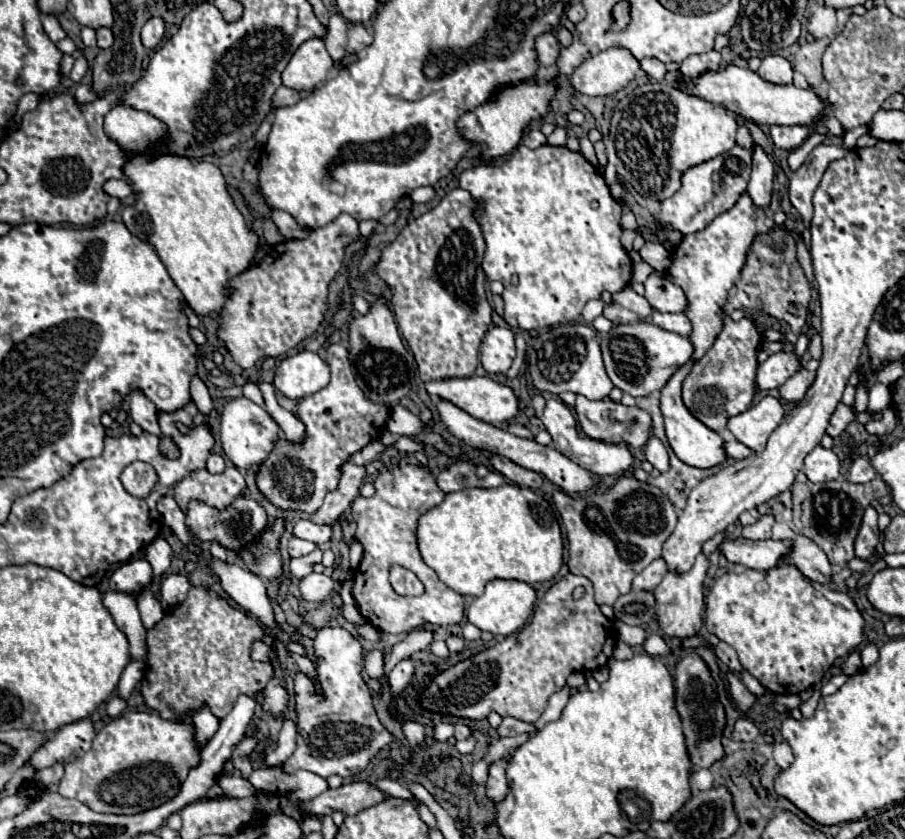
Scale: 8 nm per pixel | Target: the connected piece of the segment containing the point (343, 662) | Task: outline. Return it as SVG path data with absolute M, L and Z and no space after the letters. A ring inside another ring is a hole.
M325 627L315 637L313 663L317 667L317 681L323 685L325 695L317 695L313 689L313 679L303 673L295 677L295 709L297 709L297 749L283 763L287 773L299 769L313 771L321 777L333 773L341 777L351 777L363 771L369 761L393 741L393 735L379 723L371 693L361 677L363 667L363 647L357 637L353 637L343 627Z

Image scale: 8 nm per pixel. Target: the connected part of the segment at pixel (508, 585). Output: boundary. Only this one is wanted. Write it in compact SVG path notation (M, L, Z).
M493 579L487 583L485 593L477 599L467 609L467 621L479 627L481 631L489 631L495 635L511 635L517 629L525 625L529 619L533 605L535 605L535 589L523 581L513 581L513 579Z

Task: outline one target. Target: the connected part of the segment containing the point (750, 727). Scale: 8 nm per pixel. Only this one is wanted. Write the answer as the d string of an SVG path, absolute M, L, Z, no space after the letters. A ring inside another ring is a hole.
M739 719L733 729L733 739L735 741L755 741L759 737L759 729L753 721L749 719Z

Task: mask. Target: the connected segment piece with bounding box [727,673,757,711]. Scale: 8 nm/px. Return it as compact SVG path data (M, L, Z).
M729 673L729 675L727 675L727 679L729 679L729 689L731 689L731 695L733 695L733 699L737 701L739 709L741 709L741 711L747 711L747 709L749 709L749 707L757 701L757 697L755 697L753 693L749 693L749 689L741 683L741 679L739 679L737 675Z

